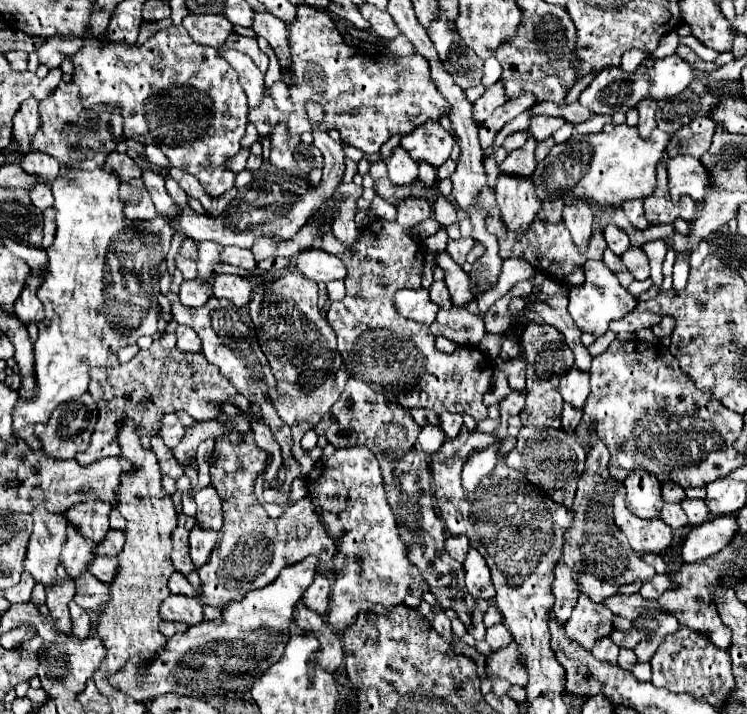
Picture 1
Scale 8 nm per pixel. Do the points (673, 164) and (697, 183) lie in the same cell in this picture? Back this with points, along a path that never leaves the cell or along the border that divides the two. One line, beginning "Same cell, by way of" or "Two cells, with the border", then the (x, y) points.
Same cell, by way of (682, 178)

